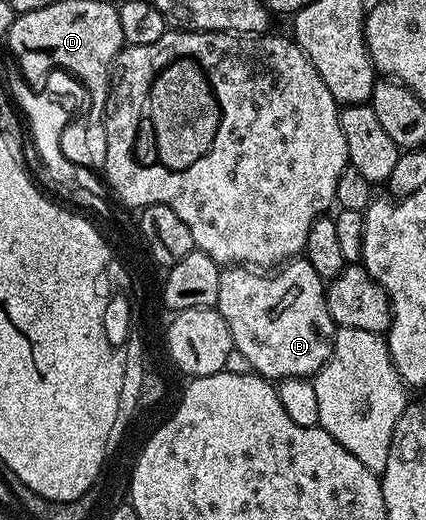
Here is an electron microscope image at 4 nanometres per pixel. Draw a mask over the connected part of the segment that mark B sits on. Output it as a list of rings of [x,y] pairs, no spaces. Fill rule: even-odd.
[[[296,257],[282,264],[274,273],[256,273],[254,270],[248,269],[243,265],[228,266],[226,269],[221,270],[221,286],[217,293],[215,307],[221,313],[221,317],[225,317],[225,325],[229,325],[229,333],[231,334],[234,350],[240,351],[245,357],[245,361],[249,361],[251,371],[254,374],[263,376],[264,379],[282,381],[284,379],[306,379],[308,377],[314,377],[329,361],[331,350],[335,344],[335,332],[337,328],[327,308],[325,280],[317,273],[317,269],[313,269],[313,265],[309,265],[309,261],[305,257]]]

